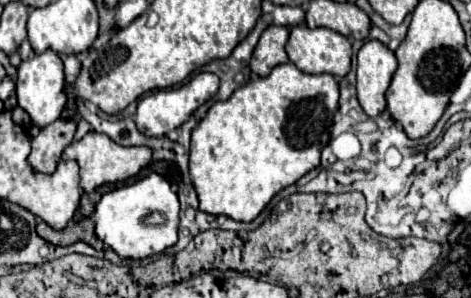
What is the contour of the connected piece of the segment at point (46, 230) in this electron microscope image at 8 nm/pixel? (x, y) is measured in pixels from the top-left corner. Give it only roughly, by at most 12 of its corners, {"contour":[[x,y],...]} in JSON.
{"contour":[[92,217],[68,223],[56,231],[44,221],[38,235],[52,245],[72,245],[76,241],[104,249],[96,239]]}

